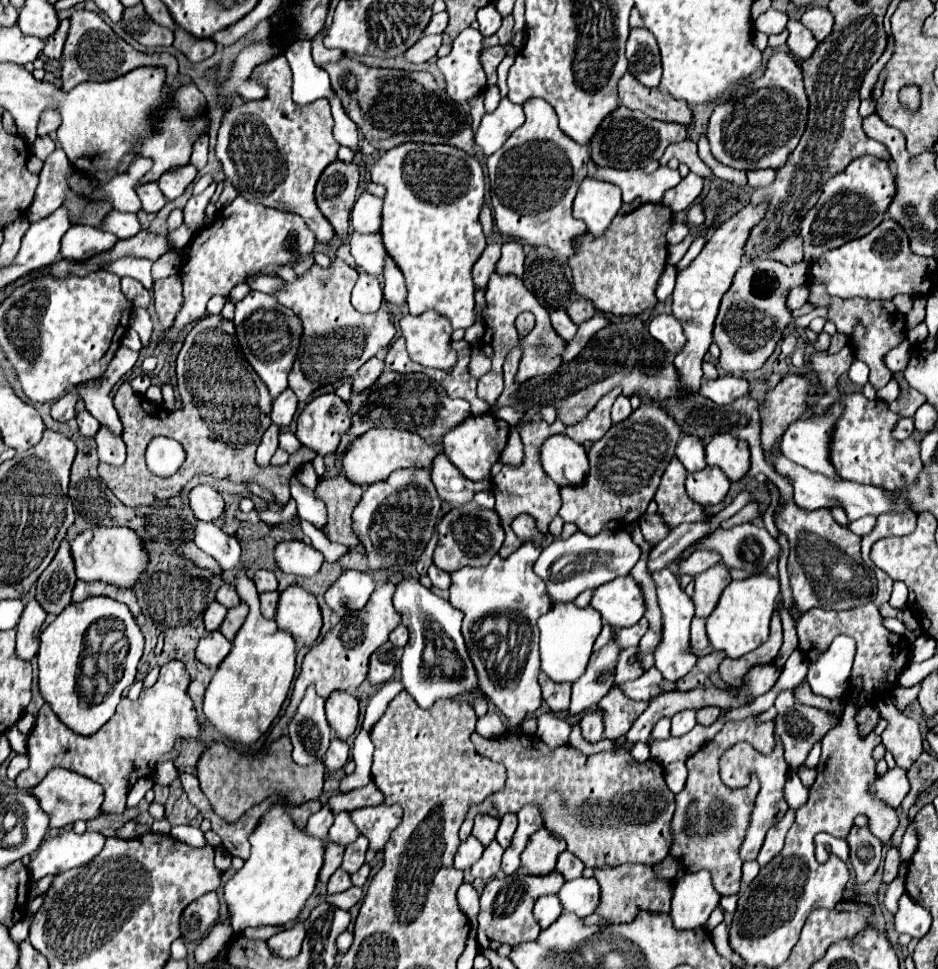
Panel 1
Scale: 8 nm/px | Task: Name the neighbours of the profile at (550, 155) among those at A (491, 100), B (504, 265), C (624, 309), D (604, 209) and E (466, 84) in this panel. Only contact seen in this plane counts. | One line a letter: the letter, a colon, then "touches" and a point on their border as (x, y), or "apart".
A: apart
B: touches (515, 240)
C: touches (573, 242)
D: touches (572, 207)
E: apart

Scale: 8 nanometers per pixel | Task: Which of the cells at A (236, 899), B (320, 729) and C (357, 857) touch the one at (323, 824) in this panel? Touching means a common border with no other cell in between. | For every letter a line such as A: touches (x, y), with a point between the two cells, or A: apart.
A: touches (314, 836)
B: apart
C: apart

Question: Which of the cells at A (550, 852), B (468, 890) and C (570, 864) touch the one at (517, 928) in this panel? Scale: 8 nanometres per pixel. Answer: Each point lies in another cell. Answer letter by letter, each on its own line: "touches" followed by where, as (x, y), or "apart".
A: touches (536, 874)
B: touches (479, 907)
C: touches (561, 874)

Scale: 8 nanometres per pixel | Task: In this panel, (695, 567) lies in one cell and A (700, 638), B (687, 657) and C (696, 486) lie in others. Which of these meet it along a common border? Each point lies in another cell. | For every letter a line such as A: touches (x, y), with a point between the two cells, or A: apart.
A: apart
B: touches (674, 573)
C: apart

